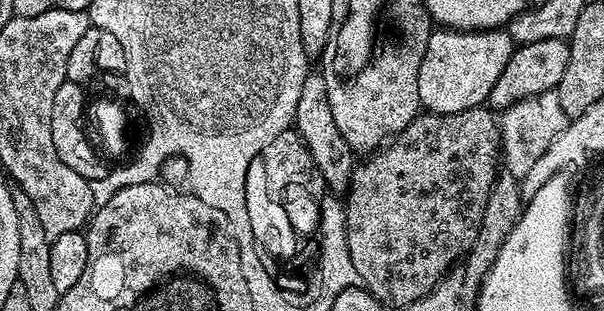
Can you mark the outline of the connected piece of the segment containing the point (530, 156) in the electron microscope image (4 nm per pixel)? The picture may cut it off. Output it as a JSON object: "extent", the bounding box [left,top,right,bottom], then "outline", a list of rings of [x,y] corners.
{"extent":[499,90,569,180],"outline":[[[547,90],[538,96],[520,100],[499,115],[500,144],[502,147],[502,164],[507,173],[521,180],[530,171],[550,144],[566,131],[569,116],[562,108],[562,100],[555,90]]]}

